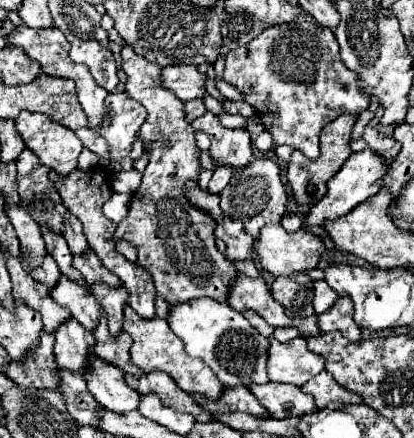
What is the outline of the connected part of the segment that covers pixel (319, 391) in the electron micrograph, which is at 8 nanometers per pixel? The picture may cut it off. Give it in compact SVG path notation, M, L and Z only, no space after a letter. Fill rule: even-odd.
M325 370L319 372L317 376L313 376L307 384L301 386L303 392L311 394L315 398L315 406L321 410L325 408L329 402L343 402L343 404L361 404L359 396L355 396L353 392L347 392L345 388L339 388L339 384L333 380L331 374L327 374Z

